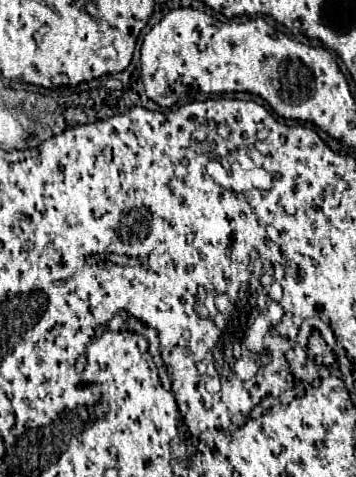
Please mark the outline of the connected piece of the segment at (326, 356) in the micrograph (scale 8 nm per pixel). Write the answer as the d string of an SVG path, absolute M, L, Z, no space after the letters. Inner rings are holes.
M313 331L311 337L309 337L309 355L315 357L317 361L325 363L325 365L331 365L331 367L335 365L333 351L327 347L327 343L323 341L323 337L317 331Z

